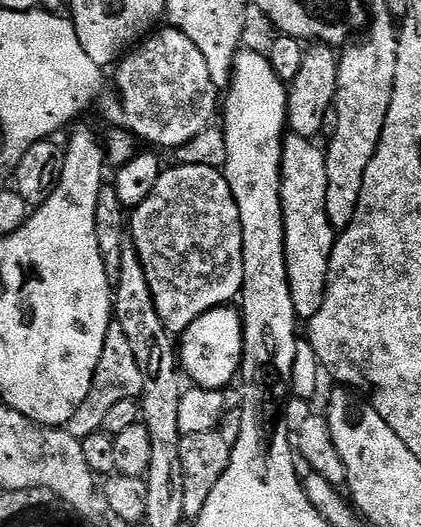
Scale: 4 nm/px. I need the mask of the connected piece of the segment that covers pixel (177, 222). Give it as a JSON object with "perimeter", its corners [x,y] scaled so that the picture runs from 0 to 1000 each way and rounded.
{"perimeter":[[[420,311],[411,319],[394,317],[382,328],[378,345],[368,345],[368,361],[349,368],[349,383],[311,402],[311,461],[325,472],[330,490],[340,497],[340,512],[349,520],[349,543],[359,543],[359,558],[368,565],[368,588],[378,588],[378,603],[404,634],[428,634],[454,619],[468,603],[513,584],[551,579],[570,564],[577,543],[577,429],[568,421],[568,391],[549,368],[549,353],[539,345],[532,324],[501,315],[454,315]]]}

